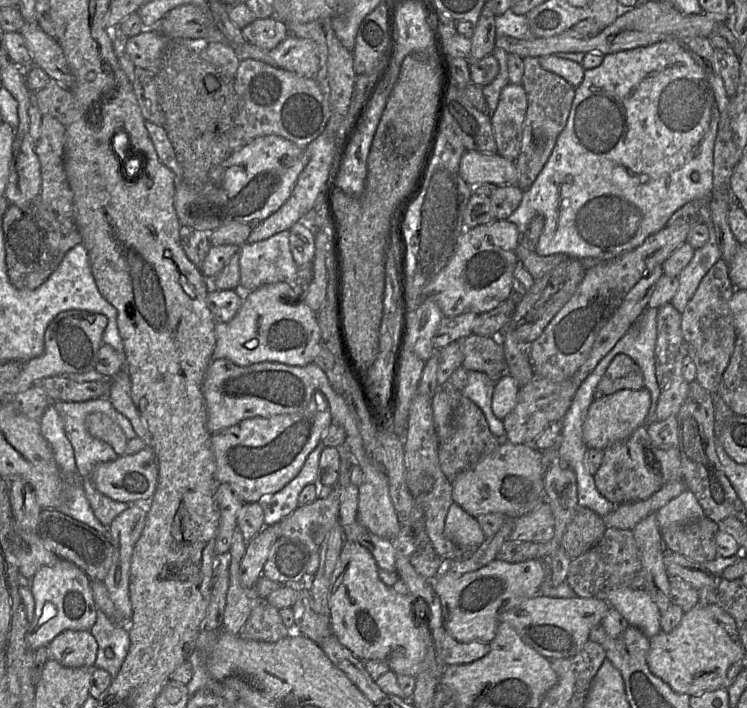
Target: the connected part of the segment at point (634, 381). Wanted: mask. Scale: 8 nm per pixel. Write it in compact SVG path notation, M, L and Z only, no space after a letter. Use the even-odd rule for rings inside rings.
M618 354L608 365L599 381L594 400L600 399L598 395L604 397L621 390L641 389L644 389L644 377L641 368L631 357Z

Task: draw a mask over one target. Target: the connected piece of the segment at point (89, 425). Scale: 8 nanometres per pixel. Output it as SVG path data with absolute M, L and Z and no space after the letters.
M101 412L91 413L85 419L85 426L92 437L111 445L118 456L124 455L128 439L109 416Z

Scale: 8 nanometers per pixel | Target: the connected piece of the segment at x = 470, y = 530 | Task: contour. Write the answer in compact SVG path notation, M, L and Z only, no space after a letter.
M452 503L448 509L444 532L456 545L480 546L486 539L477 518L456 503Z

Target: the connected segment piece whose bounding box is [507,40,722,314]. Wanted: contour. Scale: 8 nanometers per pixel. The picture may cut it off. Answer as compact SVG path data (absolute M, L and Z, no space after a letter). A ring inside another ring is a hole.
M664 40L649 46L604 55L600 66L585 71L582 83L575 90L575 97L567 124L558 136L549 159L531 187L523 191L523 197L519 206L507 220L514 223L522 234L528 230L535 216L542 216L544 218L544 228L535 248L535 252L539 256L564 254L577 259L595 258L600 261L609 261L637 248L649 236L665 228L671 216L688 202L692 200L706 200L707 217L705 220L698 222L704 222L708 226L710 238L703 247L695 249L691 261L679 274L679 289L671 300L673 306L682 314L703 277L718 260L722 259L722 253L716 242L714 228L711 223L709 209L709 199L713 191L714 145L720 121L720 112L709 79L703 67L694 60L678 40Z

